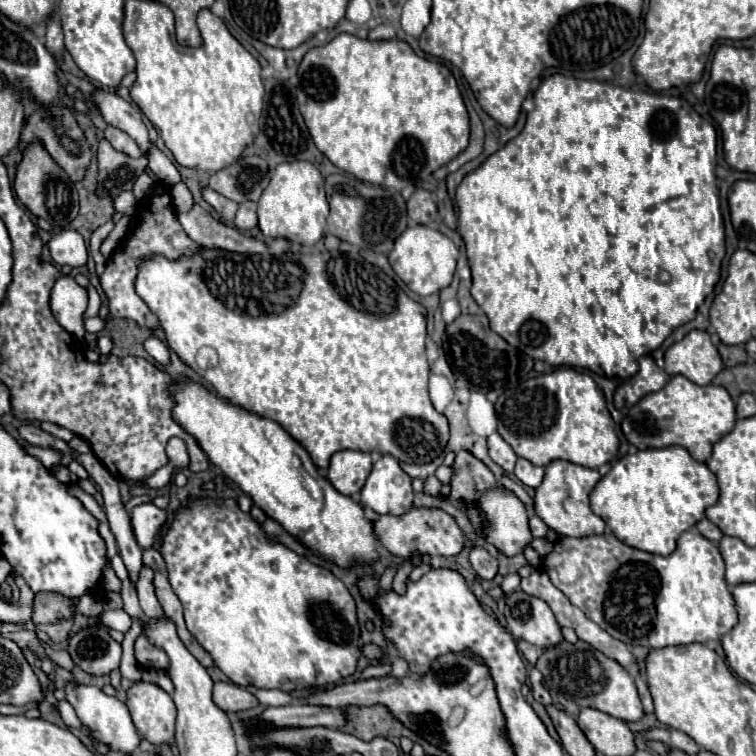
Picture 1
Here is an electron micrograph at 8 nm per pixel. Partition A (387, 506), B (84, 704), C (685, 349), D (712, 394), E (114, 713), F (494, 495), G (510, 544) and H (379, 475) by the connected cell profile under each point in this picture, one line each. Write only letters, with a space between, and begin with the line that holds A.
A H
B E
C
D
F G

